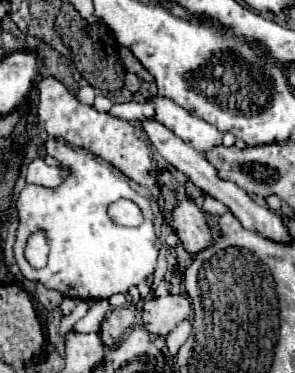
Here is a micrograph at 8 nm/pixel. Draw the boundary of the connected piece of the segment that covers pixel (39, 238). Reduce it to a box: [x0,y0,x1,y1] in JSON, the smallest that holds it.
[25,231,49,269]

